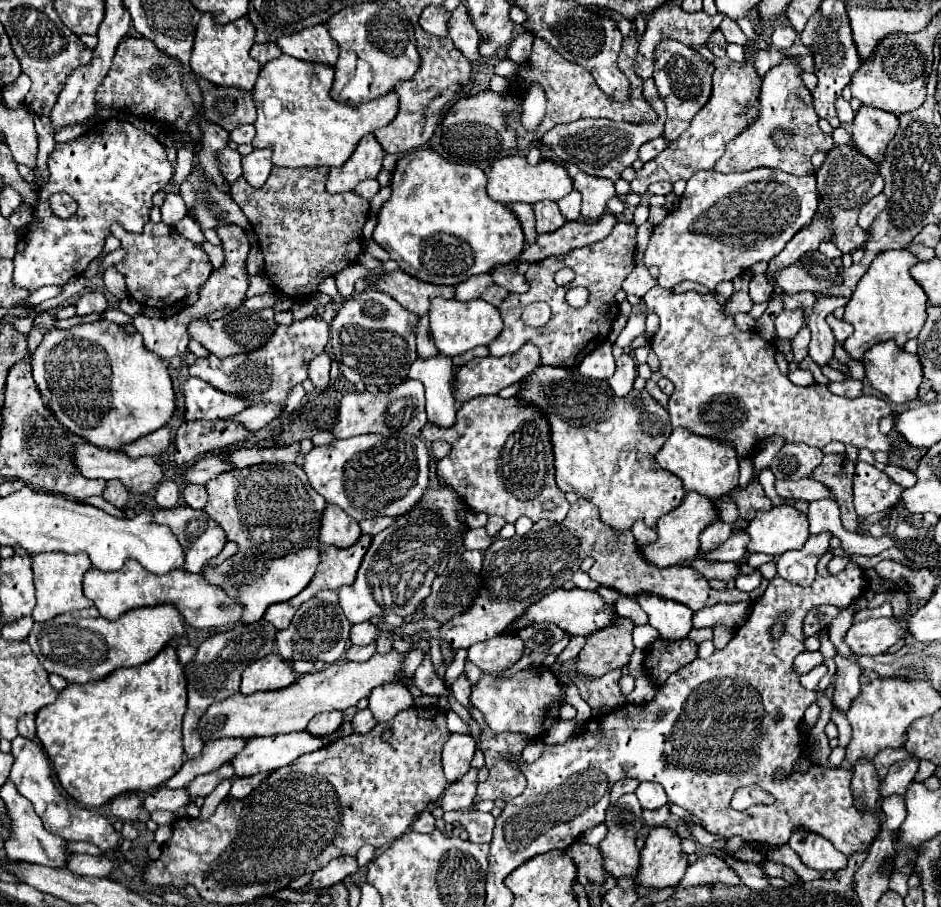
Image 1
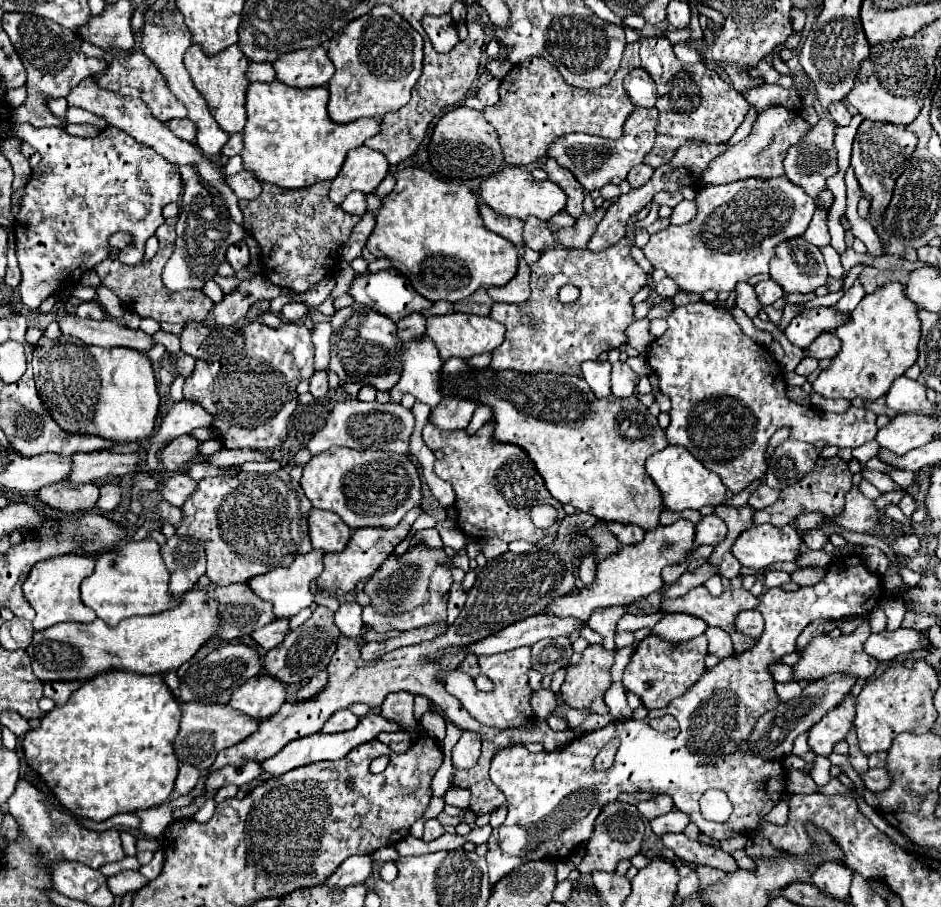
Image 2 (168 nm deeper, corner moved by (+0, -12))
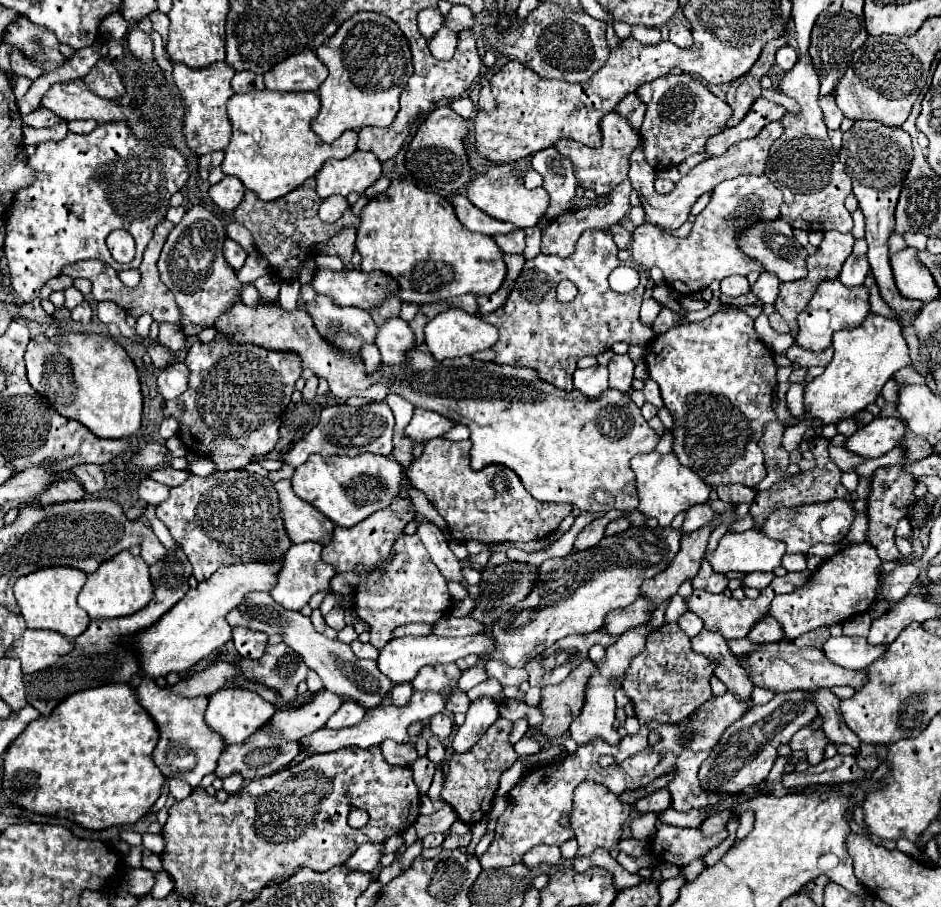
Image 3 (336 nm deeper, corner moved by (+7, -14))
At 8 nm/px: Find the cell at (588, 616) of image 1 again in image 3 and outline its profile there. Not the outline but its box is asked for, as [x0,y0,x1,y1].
[376,632,496,684]

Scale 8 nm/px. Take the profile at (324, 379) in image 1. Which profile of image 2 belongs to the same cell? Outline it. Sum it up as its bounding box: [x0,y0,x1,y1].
[309,372,327,398]

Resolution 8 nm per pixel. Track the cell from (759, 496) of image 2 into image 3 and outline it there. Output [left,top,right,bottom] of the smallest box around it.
[714,484,756,506]

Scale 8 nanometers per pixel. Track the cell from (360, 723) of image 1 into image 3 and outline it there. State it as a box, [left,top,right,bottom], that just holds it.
[380,740,418,766]

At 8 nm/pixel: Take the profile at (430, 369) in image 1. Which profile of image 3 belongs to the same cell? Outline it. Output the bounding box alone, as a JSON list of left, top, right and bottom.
[376,318,418,366]

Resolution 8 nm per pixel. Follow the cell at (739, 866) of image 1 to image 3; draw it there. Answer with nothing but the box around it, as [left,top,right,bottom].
[650,824,726,868]

